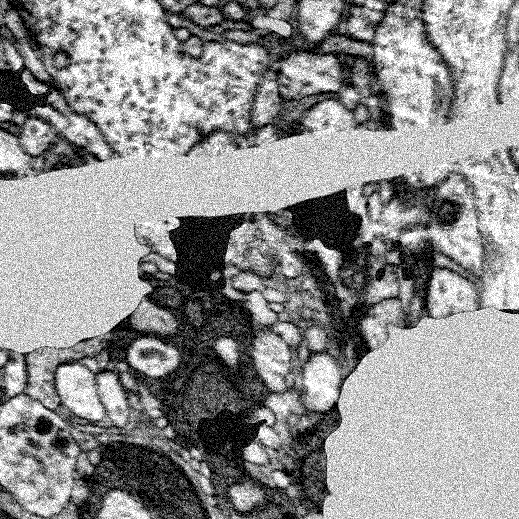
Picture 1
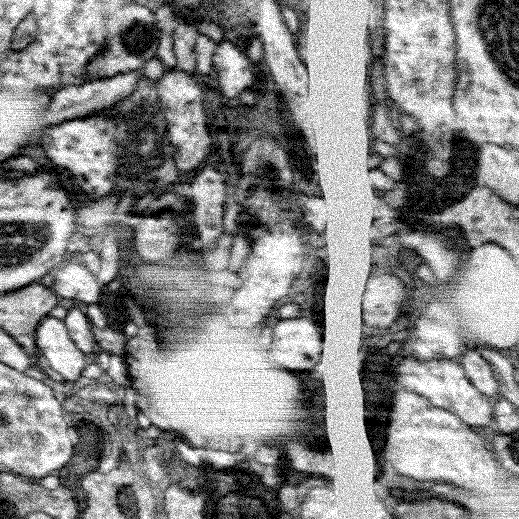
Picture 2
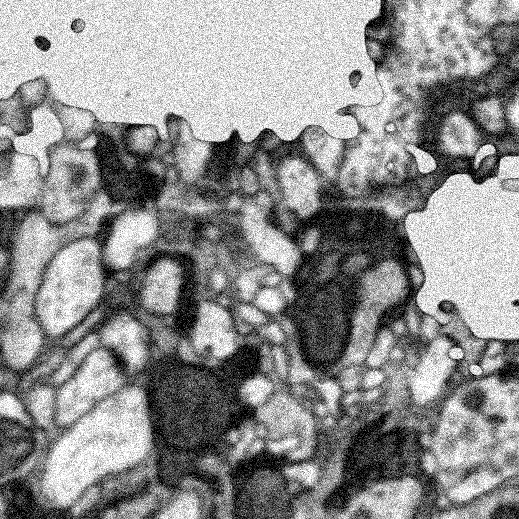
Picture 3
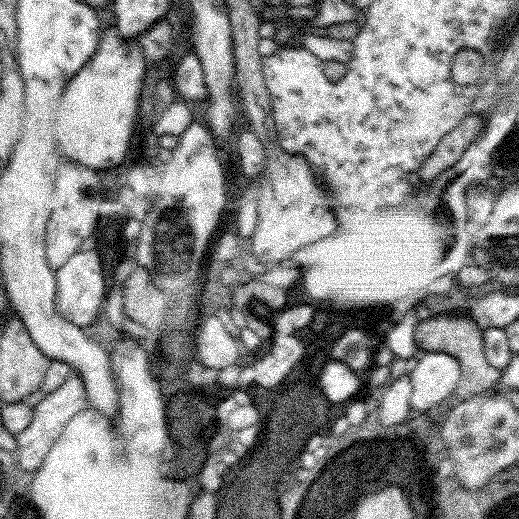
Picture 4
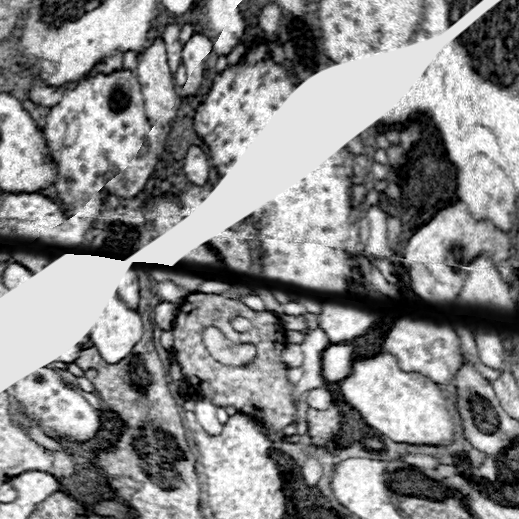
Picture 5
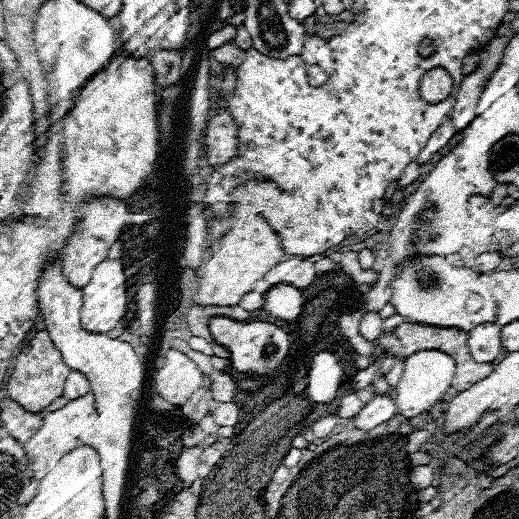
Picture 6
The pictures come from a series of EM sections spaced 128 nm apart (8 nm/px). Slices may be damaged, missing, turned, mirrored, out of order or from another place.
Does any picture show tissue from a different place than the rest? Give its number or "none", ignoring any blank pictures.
none

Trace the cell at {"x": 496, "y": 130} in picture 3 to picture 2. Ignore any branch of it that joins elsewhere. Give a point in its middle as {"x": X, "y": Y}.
{"x": 74, "y": 102}

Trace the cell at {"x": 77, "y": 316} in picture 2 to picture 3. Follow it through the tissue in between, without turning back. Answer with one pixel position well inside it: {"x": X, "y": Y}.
{"x": 430, "y": 324}

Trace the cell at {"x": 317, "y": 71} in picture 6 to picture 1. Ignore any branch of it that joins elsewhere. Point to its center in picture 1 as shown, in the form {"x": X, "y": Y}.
{"x": 194, "y": 46}

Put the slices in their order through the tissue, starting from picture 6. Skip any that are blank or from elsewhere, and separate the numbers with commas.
6, 4, 1, 3, 2, 5

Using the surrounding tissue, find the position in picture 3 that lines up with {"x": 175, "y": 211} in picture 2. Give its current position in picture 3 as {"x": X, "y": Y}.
{"x": 344, "y": 197}

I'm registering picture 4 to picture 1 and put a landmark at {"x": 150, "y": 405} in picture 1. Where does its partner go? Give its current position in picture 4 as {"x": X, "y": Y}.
{"x": 360, "y": 397}

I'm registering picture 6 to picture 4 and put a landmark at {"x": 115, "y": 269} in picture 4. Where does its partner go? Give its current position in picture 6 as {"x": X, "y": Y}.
{"x": 141, "y": 278}

